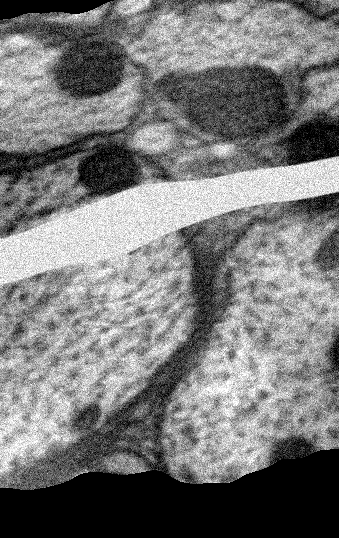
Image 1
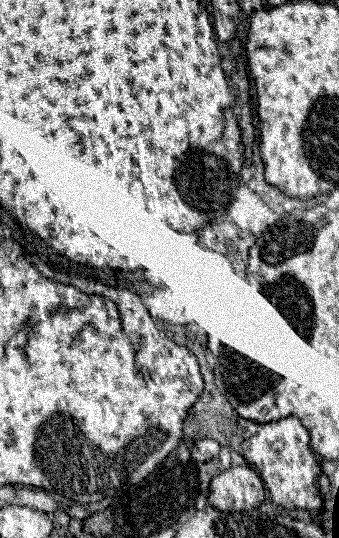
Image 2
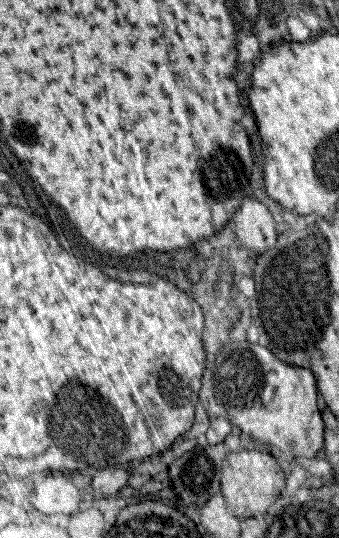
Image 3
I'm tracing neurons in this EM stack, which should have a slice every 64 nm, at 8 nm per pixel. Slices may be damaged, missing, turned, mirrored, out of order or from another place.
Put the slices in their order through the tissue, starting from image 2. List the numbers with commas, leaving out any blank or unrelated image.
2, 1, 3

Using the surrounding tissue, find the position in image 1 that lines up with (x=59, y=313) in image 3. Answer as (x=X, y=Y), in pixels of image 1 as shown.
(x=265, y=369)

